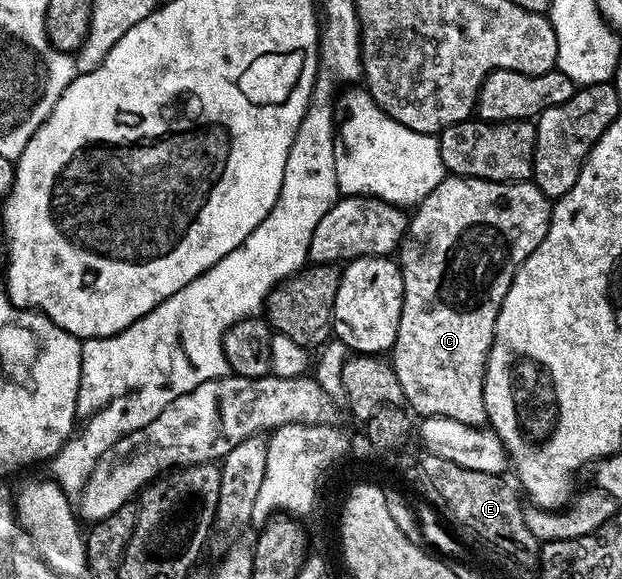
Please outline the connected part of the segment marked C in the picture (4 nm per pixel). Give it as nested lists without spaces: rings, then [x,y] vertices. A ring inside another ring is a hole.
[[[445,176],[443,181],[426,195],[411,214],[408,230],[404,232],[404,240],[398,250],[398,264],[404,298],[402,299],[402,315],[398,319],[398,335],[390,350],[390,360],[398,375],[398,383],[402,383],[404,400],[413,414],[425,417],[445,417],[458,419],[458,423],[483,426],[487,422],[486,403],[484,402],[484,372],[488,362],[488,352],[494,339],[494,327],[498,319],[498,311],[502,307],[502,299],[506,299],[506,291],[510,291],[510,283],[518,271],[518,267],[542,243],[552,218],[553,202],[531,180],[526,181],[483,181],[477,177]]]

